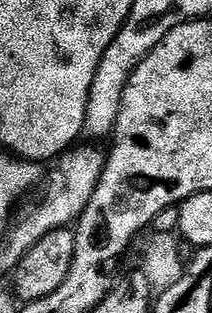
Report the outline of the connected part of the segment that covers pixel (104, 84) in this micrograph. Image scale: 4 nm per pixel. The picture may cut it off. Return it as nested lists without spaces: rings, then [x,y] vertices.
[[[126,23],[122,27],[122,32],[114,39],[114,43],[107,49],[90,86],[90,104],[86,107],[84,128],[87,136],[90,134],[94,139],[100,138],[101,135],[113,136],[114,127],[120,117],[124,89],[135,67],[154,50],[154,35],[158,35],[158,27],[146,27],[146,23]]]

